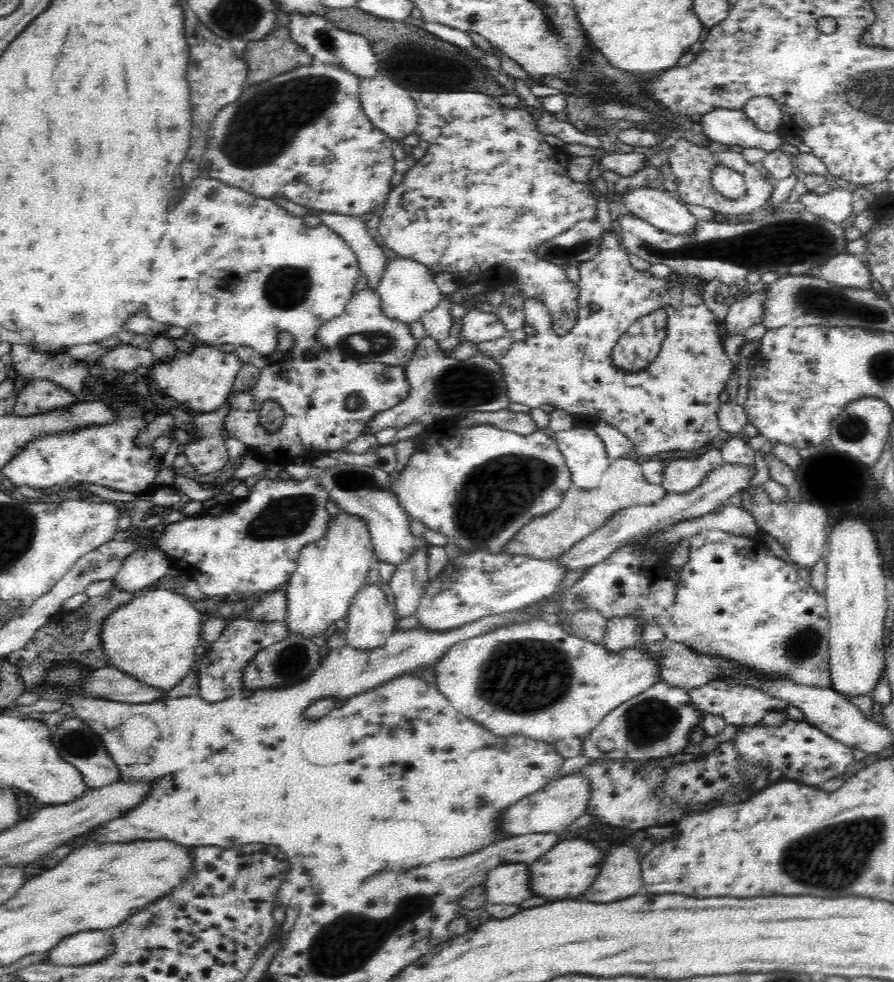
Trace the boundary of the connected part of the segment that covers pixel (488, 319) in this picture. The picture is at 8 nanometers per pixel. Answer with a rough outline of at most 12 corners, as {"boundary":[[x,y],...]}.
{"boundary":[[467,310],[459,342],[509,335],[496,312]]}

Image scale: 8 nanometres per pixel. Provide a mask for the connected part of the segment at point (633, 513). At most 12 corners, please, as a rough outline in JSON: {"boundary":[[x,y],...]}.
{"boundary":[[724,462],[700,486],[615,512],[555,561],[568,571],[704,516],[746,490],[750,467]]}

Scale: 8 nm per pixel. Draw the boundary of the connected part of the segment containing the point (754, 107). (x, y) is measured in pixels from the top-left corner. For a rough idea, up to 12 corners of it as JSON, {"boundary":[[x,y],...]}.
{"boundary":[[754,97],[742,110],[758,129],[778,130],[783,119],[772,97]]}

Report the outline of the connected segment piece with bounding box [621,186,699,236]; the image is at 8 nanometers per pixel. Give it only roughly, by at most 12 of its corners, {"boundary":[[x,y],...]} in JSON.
{"boundary":[[641,186],[621,198],[632,214],[674,236],[699,219],[665,190]]}

